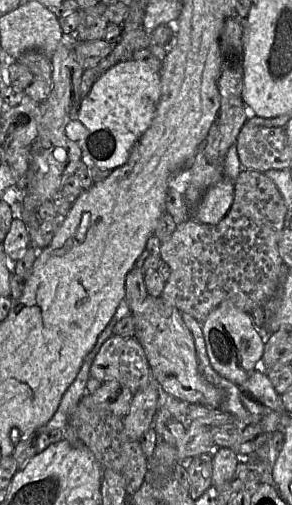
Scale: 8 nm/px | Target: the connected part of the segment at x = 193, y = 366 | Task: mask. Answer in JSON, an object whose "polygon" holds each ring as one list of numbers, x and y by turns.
{"polygon":[[151,295,142,302,132,303,129,310,135,322,135,338,145,350,151,378,157,382,158,387,189,404,219,408,223,393,200,372,194,338,181,312,162,297]]}

